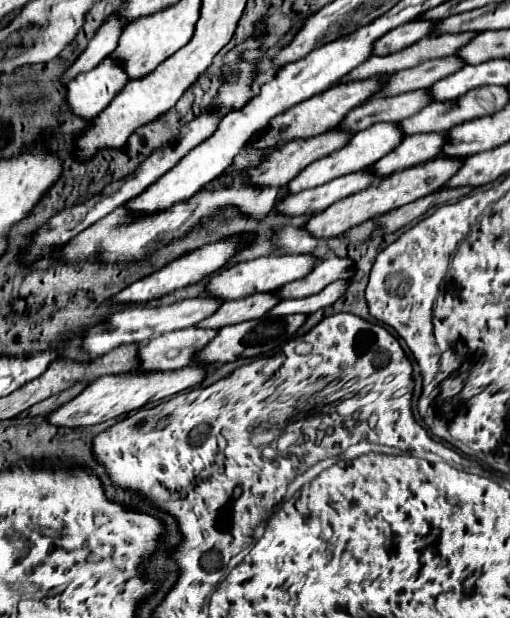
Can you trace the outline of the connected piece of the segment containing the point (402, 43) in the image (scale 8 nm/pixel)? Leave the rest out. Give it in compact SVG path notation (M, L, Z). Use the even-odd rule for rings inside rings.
M409 21L405 25L399 25L399 27L391 29L389 33L385 33L381 39L377 39L371 53L387 55L387 53L405 49L407 45L413 45L415 41L427 37L433 27L435 27L435 23L431 23L431 21Z

